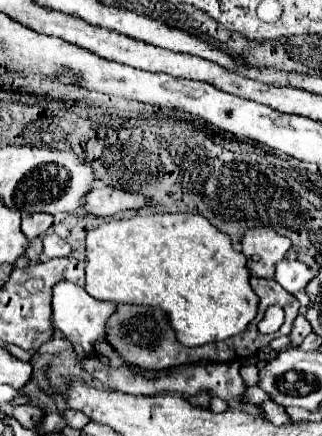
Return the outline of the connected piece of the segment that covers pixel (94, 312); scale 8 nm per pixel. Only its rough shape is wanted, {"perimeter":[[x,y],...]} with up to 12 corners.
{"perimeter":[[63,280],[53,286],[53,324],[85,356],[105,338],[115,304]]}

